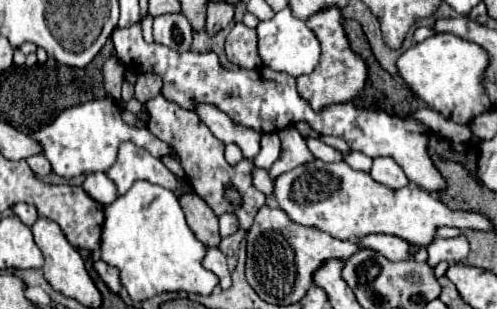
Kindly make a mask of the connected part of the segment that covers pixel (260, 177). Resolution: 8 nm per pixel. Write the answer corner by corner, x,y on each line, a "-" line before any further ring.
252,168
252,182
254,182
254,186
258,188
258,190
262,190
264,194
272,194
272,180
270,180
270,176
268,176
268,172
266,170
262,170
262,168

